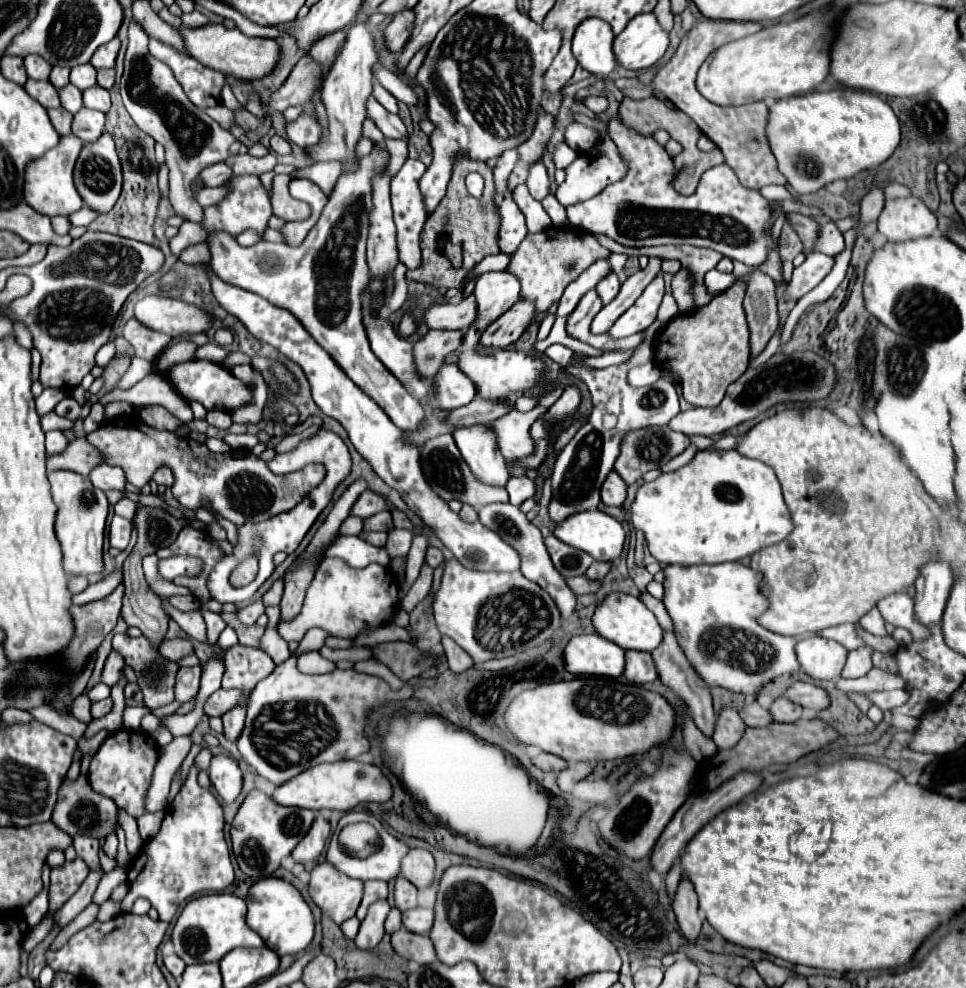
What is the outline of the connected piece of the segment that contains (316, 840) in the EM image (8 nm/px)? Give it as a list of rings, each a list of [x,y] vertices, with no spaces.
[[[316,816],[312,830],[306,834],[304,840],[300,840],[300,846],[296,846],[296,850],[292,852],[294,862],[300,862],[300,864],[316,862],[318,856],[326,850],[328,836],[330,836],[328,820],[324,820],[322,816]]]

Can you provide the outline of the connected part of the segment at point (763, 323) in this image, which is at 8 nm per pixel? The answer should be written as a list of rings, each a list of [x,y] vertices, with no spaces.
[[[752,270],[750,274],[744,274],[738,280],[746,284],[744,310],[750,329],[752,356],[756,356],[766,348],[768,340],[778,328],[774,280],[760,270]]]

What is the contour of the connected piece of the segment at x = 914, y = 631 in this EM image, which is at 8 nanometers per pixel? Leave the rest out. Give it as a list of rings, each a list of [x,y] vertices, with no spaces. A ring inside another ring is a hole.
[[[896,592],[878,602],[880,614],[884,614],[884,620],[906,628],[914,638],[926,638],[928,630],[916,620],[914,614],[914,598],[908,592]]]

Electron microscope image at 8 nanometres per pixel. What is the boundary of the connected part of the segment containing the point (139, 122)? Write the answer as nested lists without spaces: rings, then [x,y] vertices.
[[[130,20],[128,28],[128,48],[124,74],[120,80],[120,96],[136,126],[166,148],[166,164],[170,168],[168,198],[176,214],[190,222],[200,222],[202,206],[198,202],[192,202],[188,186],[206,166],[210,166],[212,162],[224,162],[230,154],[234,154],[232,144],[236,144],[236,138],[216,120],[212,120],[204,110],[196,108],[190,102],[178,80],[174,78],[170,66],[148,52],[148,34],[136,20]]]

